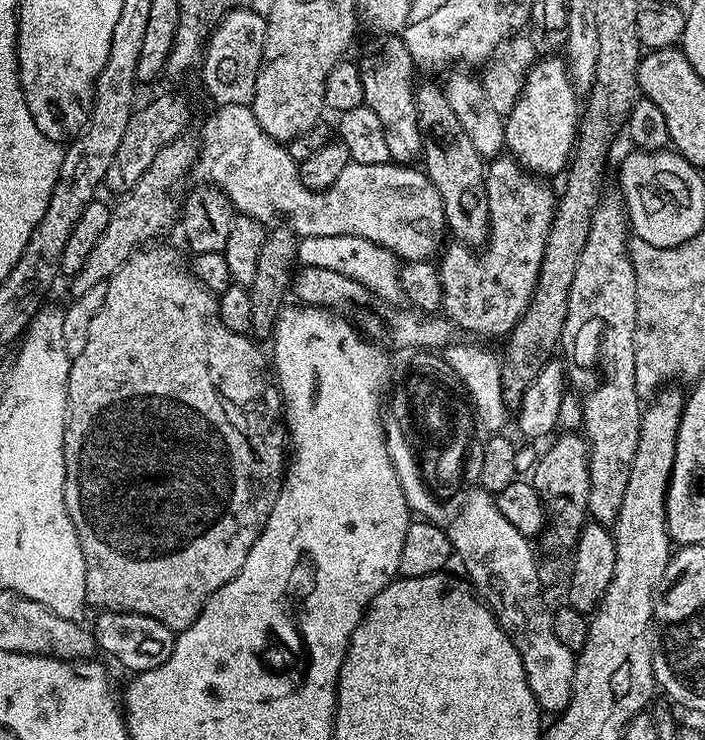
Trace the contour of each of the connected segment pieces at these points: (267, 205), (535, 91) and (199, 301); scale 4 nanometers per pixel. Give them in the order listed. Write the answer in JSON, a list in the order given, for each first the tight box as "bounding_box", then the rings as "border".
[{"bounding_box":[194,104,446,262],"border":[[[221,104],[219,107],[215,109],[216,113],[213,114],[212,117],[209,118],[208,121],[204,124],[204,133],[201,134],[201,136],[198,136],[198,159],[194,165],[194,172],[195,175],[200,175],[205,185],[219,188],[220,191],[224,192],[226,195],[228,195],[228,199],[232,201],[232,207],[235,209],[239,215],[242,216],[249,216],[250,218],[254,218],[258,222],[262,222],[265,224],[265,226],[271,225],[273,222],[271,220],[276,220],[281,216],[281,221],[286,222],[287,227],[291,228],[293,232],[296,233],[297,237],[303,238],[306,236],[309,236],[310,238],[326,238],[327,236],[361,236],[362,238],[366,238],[370,242],[374,242],[378,247],[380,248],[389,248],[391,252],[393,252],[397,258],[399,258],[401,261],[407,262],[407,261],[414,261],[414,260],[425,260],[427,261],[429,258],[435,257],[437,253],[441,251],[442,243],[440,244],[440,239],[443,238],[443,236],[446,236],[446,225],[444,222],[444,199],[442,198],[442,194],[438,194],[438,190],[434,186],[434,182],[430,182],[430,178],[428,177],[423,170],[421,170],[419,167],[416,166],[409,166],[406,164],[398,164],[395,162],[389,162],[386,164],[379,164],[378,166],[366,166],[365,164],[353,164],[351,162],[348,163],[346,166],[346,170],[342,170],[342,174],[338,174],[338,178],[335,180],[332,185],[329,186],[329,188],[325,188],[323,190],[318,188],[307,188],[304,183],[300,180],[300,165],[294,158],[290,158],[290,154],[288,153],[287,147],[283,143],[280,143],[277,140],[274,140],[270,138],[264,130],[262,130],[262,126],[258,126],[258,118],[254,118],[254,114],[252,113],[251,107],[247,104]]]},{"bounding_box":[504,55,578,178],"border":[[[559,55],[537,59],[524,80],[524,89],[504,122],[504,147],[524,169],[537,178],[559,177],[567,169],[576,147],[578,135],[578,97],[568,77],[568,65]]]},{"bounding_box":[64,246,286,634],"border":[[[144,246],[134,253],[119,270],[106,281],[106,302],[98,314],[94,314],[94,322],[90,322],[90,338],[86,338],[86,346],[82,354],[71,357],[72,365],[68,375],[68,425],[64,427],[64,465],[66,466],[66,482],[64,483],[64,497],[66,498],[66,510],[70,514],[70,522],[74,522],[74,530],[78,534],[78,542],[82,546],[82,554],[86,562],[86,594],[87,603],[93,604],[93,609],[107,610],[109,612],[133,612],[134,614],[146,614],[150,618],[158,618],[166,627],[179,634],[186,631],[198,618],[200,611],[207,606],[208,600],[230,578],[234,578],[242,570],[242,562],[246,562],[246,554],[258,542],[258,538],[264,532],[266,522],[270,518],[270,510],[274,510],[274,502],[278,502],[280,487],[284,484],[286,471],[286,424],[282,419],[282,397],[280,389],[274,383],[270,375],[270,364],[260,353],[260,348],[251,335],[243,336],[234,334],[234,330],[228,329],[222,322],[222,314],[218,314],[218,296],[202,282],[197,280],[190,271],[189,261],[184,261],[184,256],[176,248],[156,248],[160,246]]]}]

